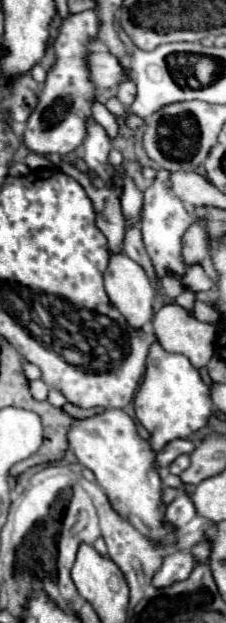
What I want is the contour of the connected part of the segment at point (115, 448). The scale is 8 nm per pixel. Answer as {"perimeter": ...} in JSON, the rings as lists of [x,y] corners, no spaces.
{"perimeter":[[[106,409],[104,413],[98,413],[98,415],[88,417],[88,419],[74,419],[70,429],[68,429],[68,443],[70,443],[70,449],[74,451],[76,459],[96,475],[98,485],[106,491],[112,507],[120,515],[124,515],[124,517],[126,515],[140,517],[142,523],[150,527],[154,539],[162,541],[162,539],[166,539],[168,535],[174,533],[170,525],[162,523],[162,515],[164,515],[164,507],[162,507],[162,499],[160,499],[162,481],[160,481],[160,473],[156,469],[156,463],[154,463],[154,453],[152,453],[148,441],[138,435],[138,429],[136,429],[134,421],[124,411]]]}

